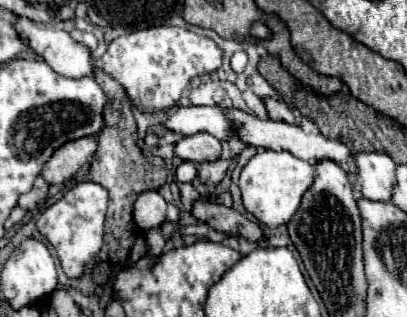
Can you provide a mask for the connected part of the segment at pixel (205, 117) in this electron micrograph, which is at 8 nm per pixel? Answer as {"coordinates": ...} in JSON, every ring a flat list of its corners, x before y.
{"coordinates":[[178,106,174,112,168,112,162,126,182,136,192,136,198,132,208,132,218,140,232,136,230,122,226,120,222,108,214,106]]}

